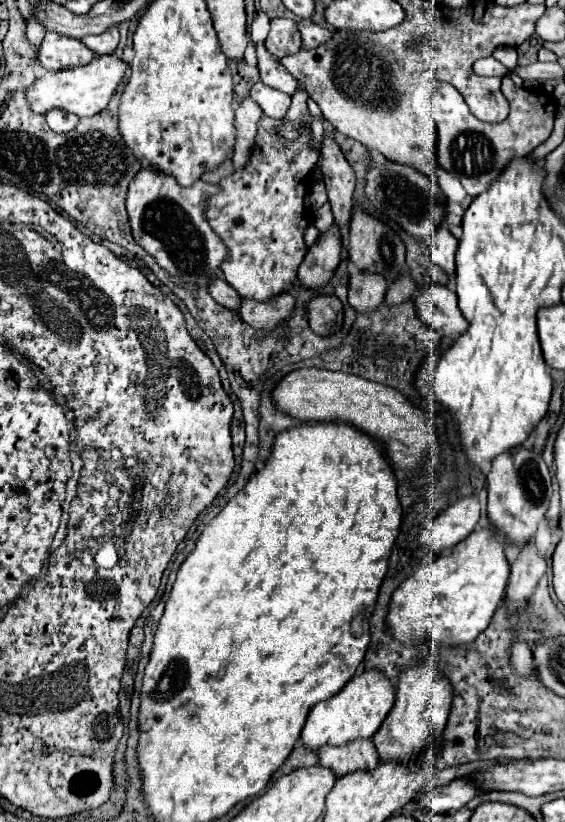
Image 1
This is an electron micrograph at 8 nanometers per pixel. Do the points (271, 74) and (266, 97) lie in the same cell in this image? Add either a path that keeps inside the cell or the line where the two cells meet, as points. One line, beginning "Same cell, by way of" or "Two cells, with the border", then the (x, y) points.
Two cells, with the border (260, 81), (266, 84), (267, 87), (275, 88), (277, 91), (284, 92), (285, 95), (290, 95), (291, 97)

